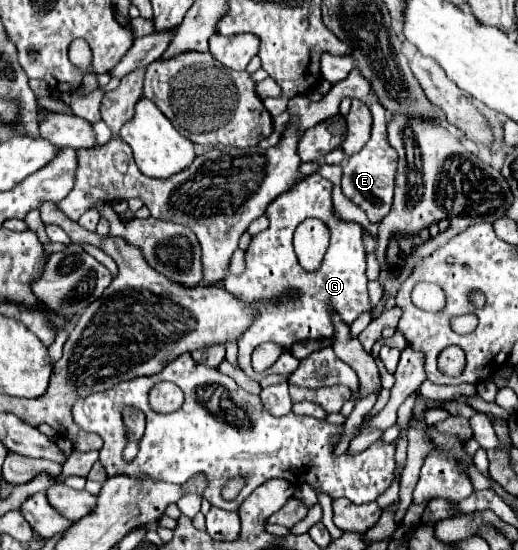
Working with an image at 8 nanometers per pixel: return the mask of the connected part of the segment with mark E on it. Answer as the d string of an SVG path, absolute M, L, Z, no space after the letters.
M376 97L370 101L370 111L372 111L372 137L370 141L362 147L360 153L348 157L348 163L344 167L342 175L342 193L364 213L372 223L380 223L392 207L392 195L394 195L394 179L396 179L396 151L388 143L388 117L386 109L378 105Z

